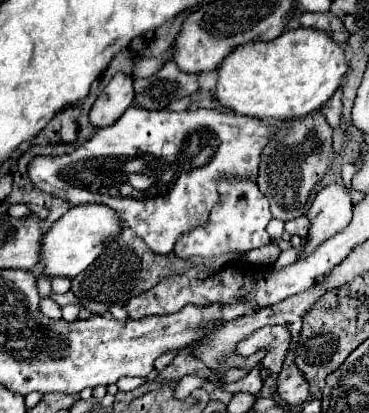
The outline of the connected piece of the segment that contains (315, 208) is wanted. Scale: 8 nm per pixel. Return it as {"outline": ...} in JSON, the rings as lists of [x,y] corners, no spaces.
{"outline":[[[345,185],[323,187],[305,213],[309,219],[309,235],[303,251],[299,253],[299,259],[305,259],[319,247],[319,243],[343,231],[351,221],[351,207],[353,201]]]}

